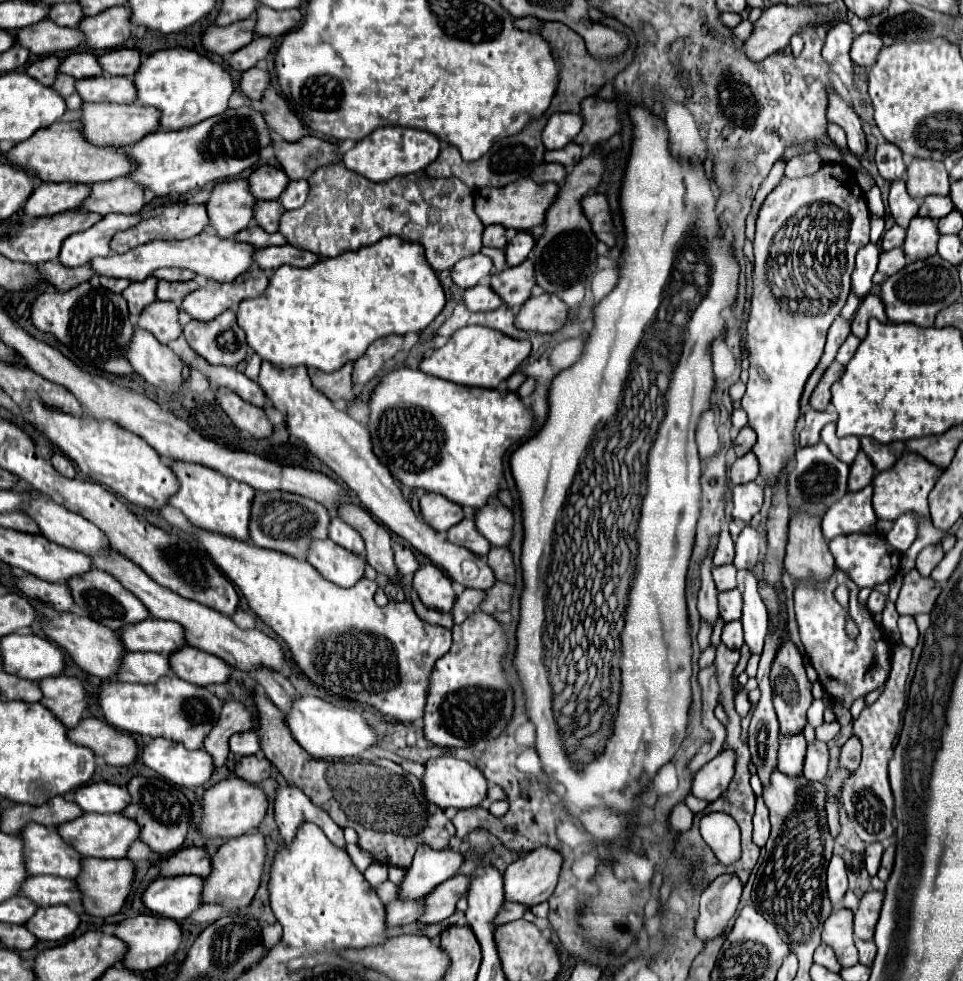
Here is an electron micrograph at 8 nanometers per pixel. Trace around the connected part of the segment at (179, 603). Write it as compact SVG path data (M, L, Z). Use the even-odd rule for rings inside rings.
M109 550L105 554L95 554L95 556L91 556L91 562L95 562L95 568L115 576L129 592L133 592L145 604L145 608L149 610L151 616L161 618L161 620L179 622L183 626L185 634L187 634L187 644L189 646L211 652L211 654L219 656L221 660L225 660L227 664L231 664L231 666L235 666L239 670L253 672L259 666L267 666L267 668L277 670L277 672L287 672L285 670L287 662L285 662L281 646L273 638L265 636L263 632L243 630L229 616L223 616L221 612L215 612L213 608L207 608L207 606L203 606L203 604L199 604L195 600L187 600L187 598L183 598L183 596L155 584L139 566L135 566L131 560L117 554L115 550Z

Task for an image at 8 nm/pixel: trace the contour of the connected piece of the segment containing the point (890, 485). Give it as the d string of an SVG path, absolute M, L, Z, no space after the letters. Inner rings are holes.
M907 450L893 468L885 472L877 472L873 478L873 508L879 520L895 520L899 514L905 514L905 510L911 510L923 518L929 518L927 508L927 494L935 486L939 474L943 468L927 462L925 458L919 458L919 454Z

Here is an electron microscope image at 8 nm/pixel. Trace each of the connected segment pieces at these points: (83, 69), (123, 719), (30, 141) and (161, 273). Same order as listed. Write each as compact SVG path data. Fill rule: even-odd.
M73 52L67 58L61 60L59 64L59 72L73 76L75 80L79 78L93 78L93 76L101 76L103 70L97 62L97 56L91 52Z
M167 674L163 682L155 682L155 686L143 684L127 684L127 682L105 682L99 686L97 702L103 710L107 724L117 730L125 730L141 736L161 736L167 740L183 742L189 750L203 748L203 738L215 726L223 700L211 694L207 688L199 688L191 682L177 678L175 674Z
M55 122L55 126L47 126L47 130L37 130L31 138L27 138L27 142L15 144L3 156L15 166L35 172L37 178L41 178L43 182L71 180L93 184L127 176L135 168L121 148L99 148L89 144L79 130L79 122Z
M159 268L159 270L155 270L153 276L159 278L159 280L169 280L169 282L175 282L175 280L191 280L191 278L195 278L195 274L191 274L189 270L181 270L181 268Z

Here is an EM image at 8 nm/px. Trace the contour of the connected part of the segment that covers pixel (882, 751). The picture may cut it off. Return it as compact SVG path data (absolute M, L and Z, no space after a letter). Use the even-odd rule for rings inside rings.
M895 646L891 654L891 674L887 678L883 694L853 722L853 736L857 736L863 744L863 760L861 766L849 776L849 780L843 784L841 802L849 816L849 822L853 824L857 836L865 842L883 842L893 836L893 794L889 788L889 776L887 776L887 764L893 756L893 742L899 734L901 726L901 712L905 708L905 684L911 664L911 648L907 646Z

